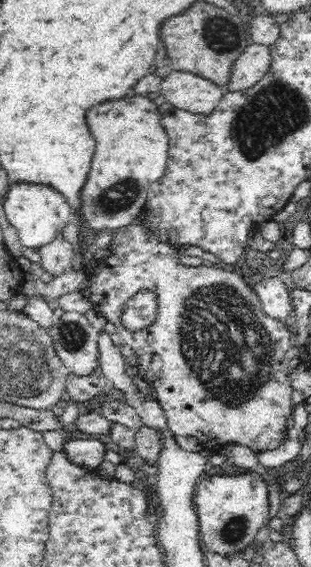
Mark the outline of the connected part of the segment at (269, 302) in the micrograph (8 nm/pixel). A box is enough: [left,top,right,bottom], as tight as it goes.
[255,275,293,322]

